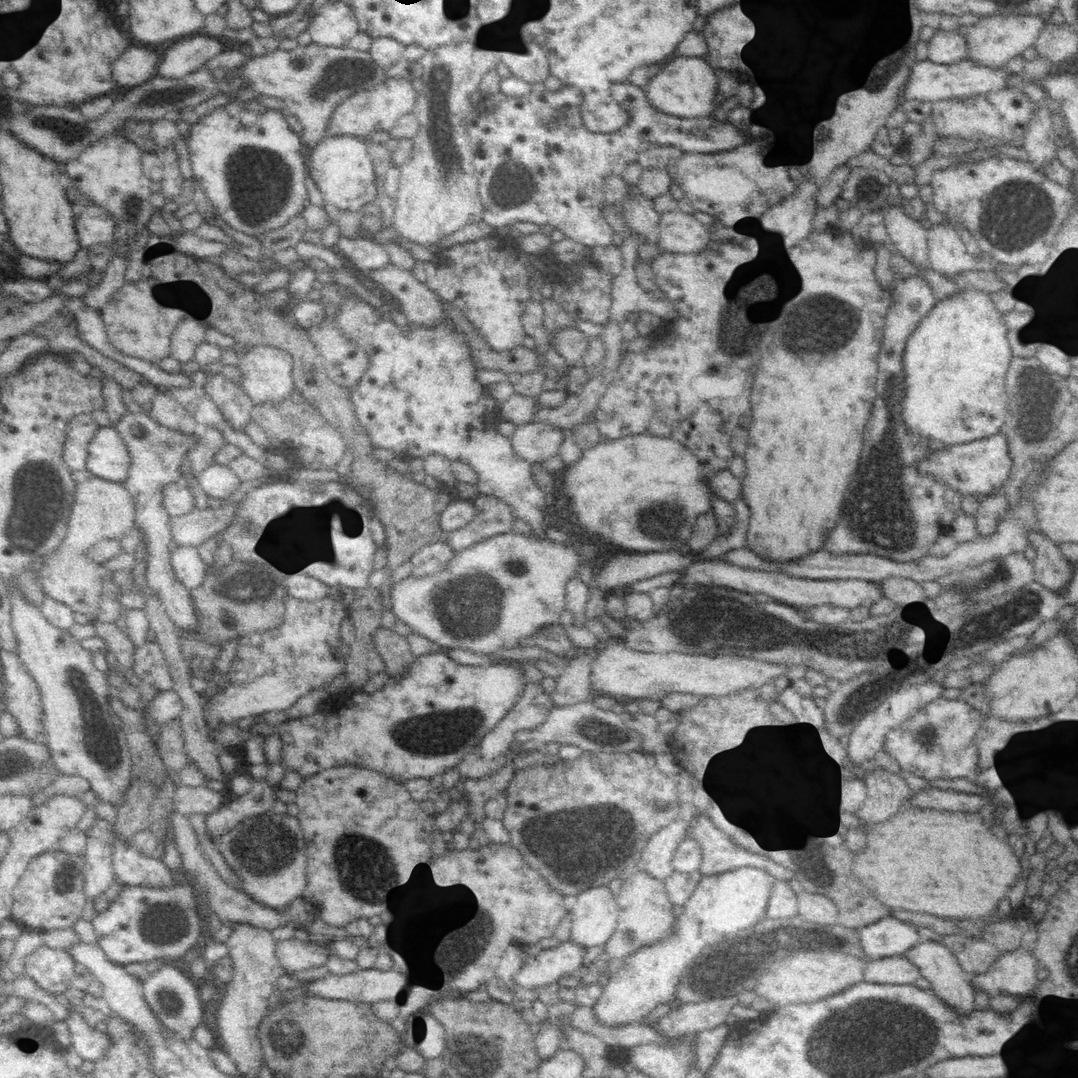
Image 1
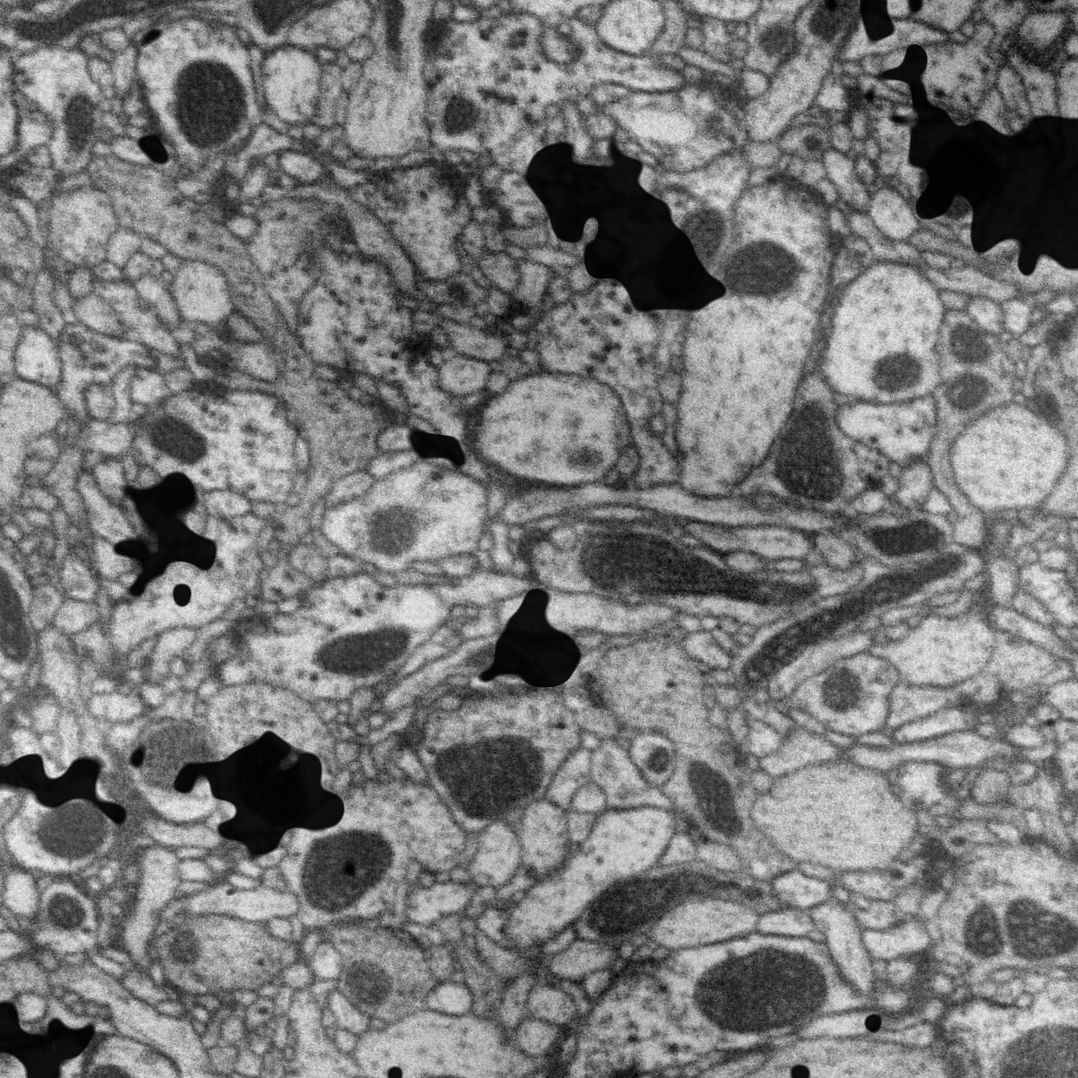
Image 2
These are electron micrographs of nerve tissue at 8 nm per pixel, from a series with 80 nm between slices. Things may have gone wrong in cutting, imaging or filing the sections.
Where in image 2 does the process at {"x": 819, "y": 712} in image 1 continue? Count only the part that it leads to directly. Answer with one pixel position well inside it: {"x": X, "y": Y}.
{"x": 699, "y": 646}

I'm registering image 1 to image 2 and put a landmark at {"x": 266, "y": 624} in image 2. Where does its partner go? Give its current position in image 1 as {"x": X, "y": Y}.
{"x": 349, "y": 706}

